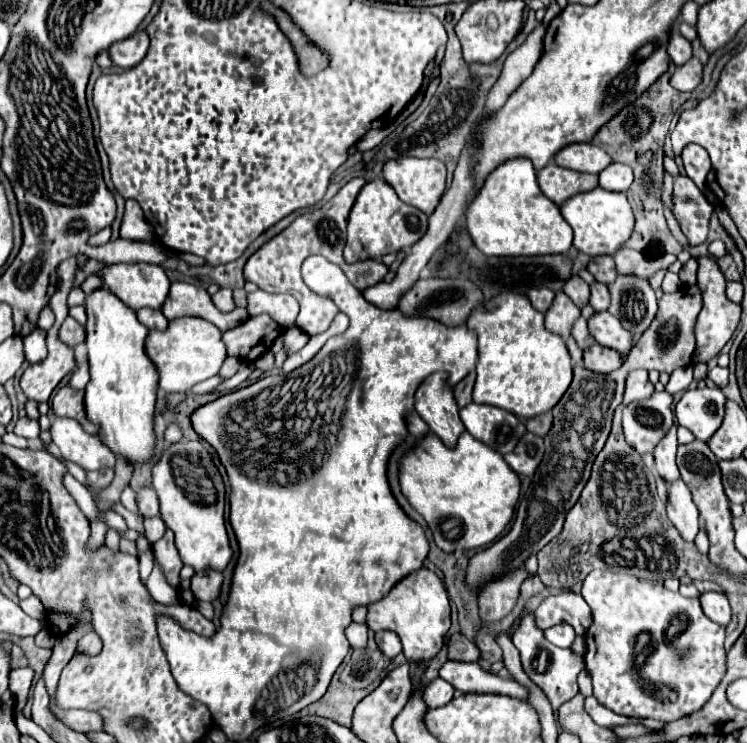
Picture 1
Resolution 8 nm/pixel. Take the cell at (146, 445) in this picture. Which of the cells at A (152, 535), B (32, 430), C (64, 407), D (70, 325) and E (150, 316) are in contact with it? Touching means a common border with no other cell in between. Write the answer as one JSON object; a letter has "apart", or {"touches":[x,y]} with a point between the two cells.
{"A":"apart","B":"apart","C":{"touches":[86,413]},"D":{"touches":[85,332]},"E":{"touches":[140,321]}}

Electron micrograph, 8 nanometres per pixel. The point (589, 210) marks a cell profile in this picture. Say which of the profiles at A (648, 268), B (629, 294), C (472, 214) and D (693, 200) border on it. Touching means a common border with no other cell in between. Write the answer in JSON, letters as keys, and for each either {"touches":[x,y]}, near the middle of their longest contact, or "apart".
{"A":{"touches":[618,248]},"B":"apart","C":{"touches":[567,223]},"D":"apart"}

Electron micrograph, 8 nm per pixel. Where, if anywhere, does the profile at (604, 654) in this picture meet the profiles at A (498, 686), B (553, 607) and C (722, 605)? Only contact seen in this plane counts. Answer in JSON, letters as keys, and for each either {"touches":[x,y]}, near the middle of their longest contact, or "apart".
{"A":"apart","B":{"touches":[590,611]},"C":{"touches":[708,616]}}

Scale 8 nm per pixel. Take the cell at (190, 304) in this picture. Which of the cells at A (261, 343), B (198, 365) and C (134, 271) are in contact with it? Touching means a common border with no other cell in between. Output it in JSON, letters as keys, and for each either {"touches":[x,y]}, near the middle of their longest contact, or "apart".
{"A":{"touches":[236,325]},"B":{"touches":[199,318]},"C":{"touches":[167,295]}}

